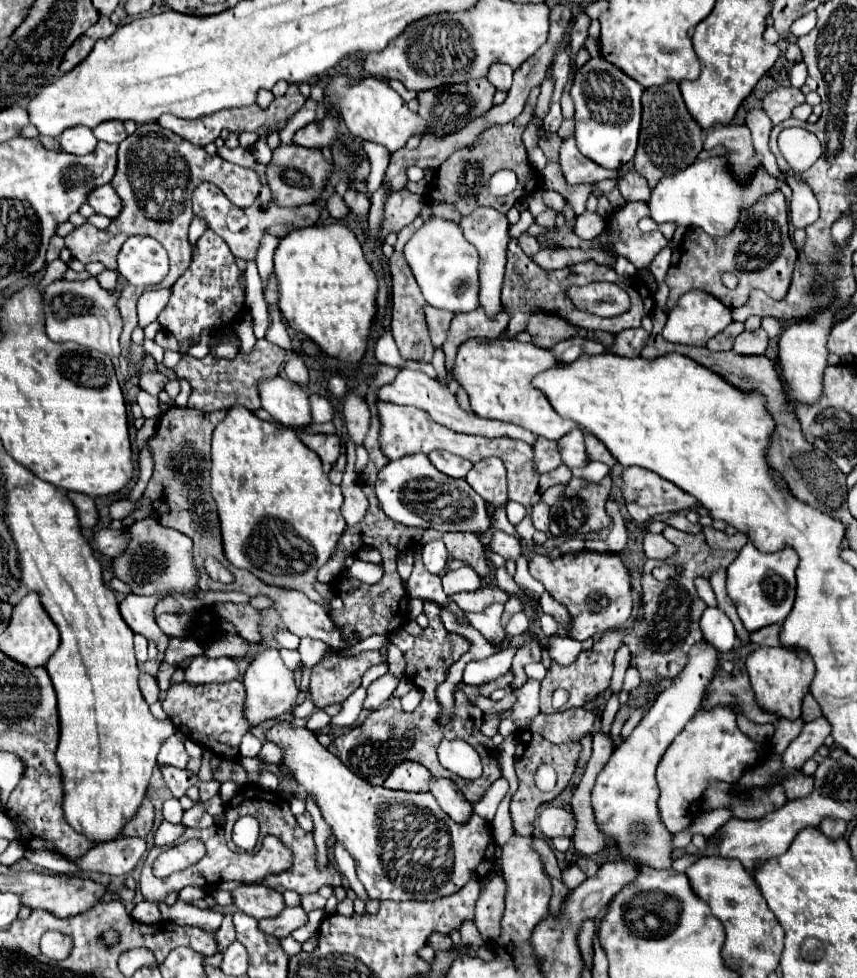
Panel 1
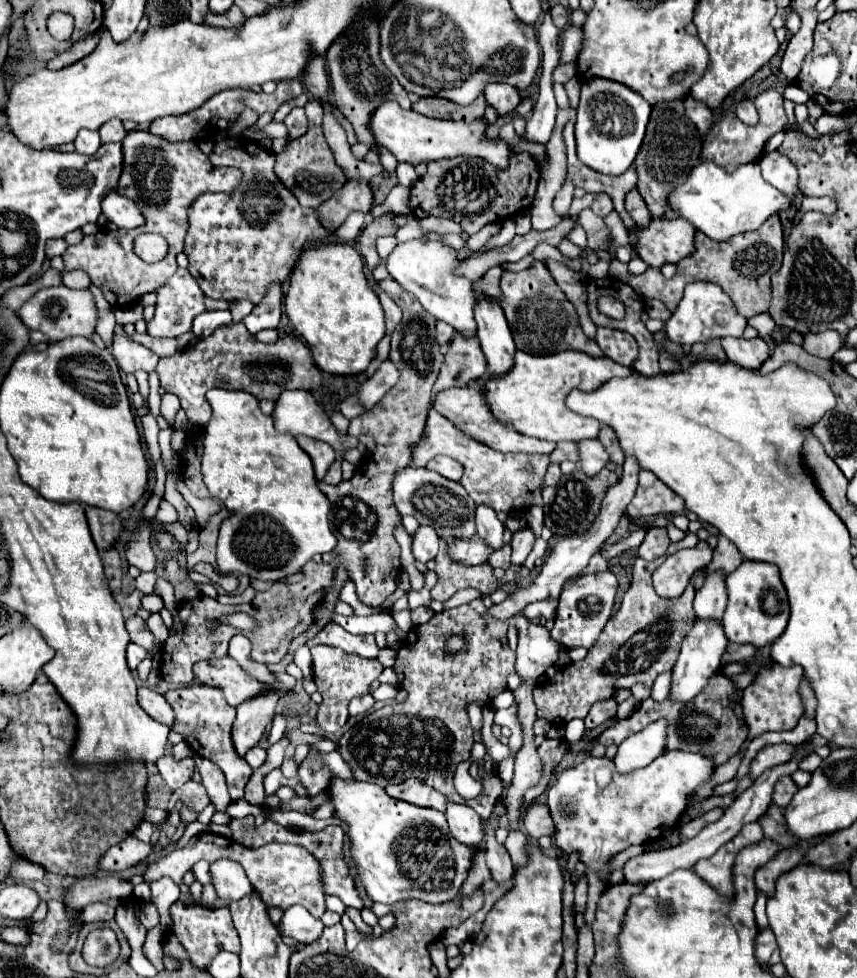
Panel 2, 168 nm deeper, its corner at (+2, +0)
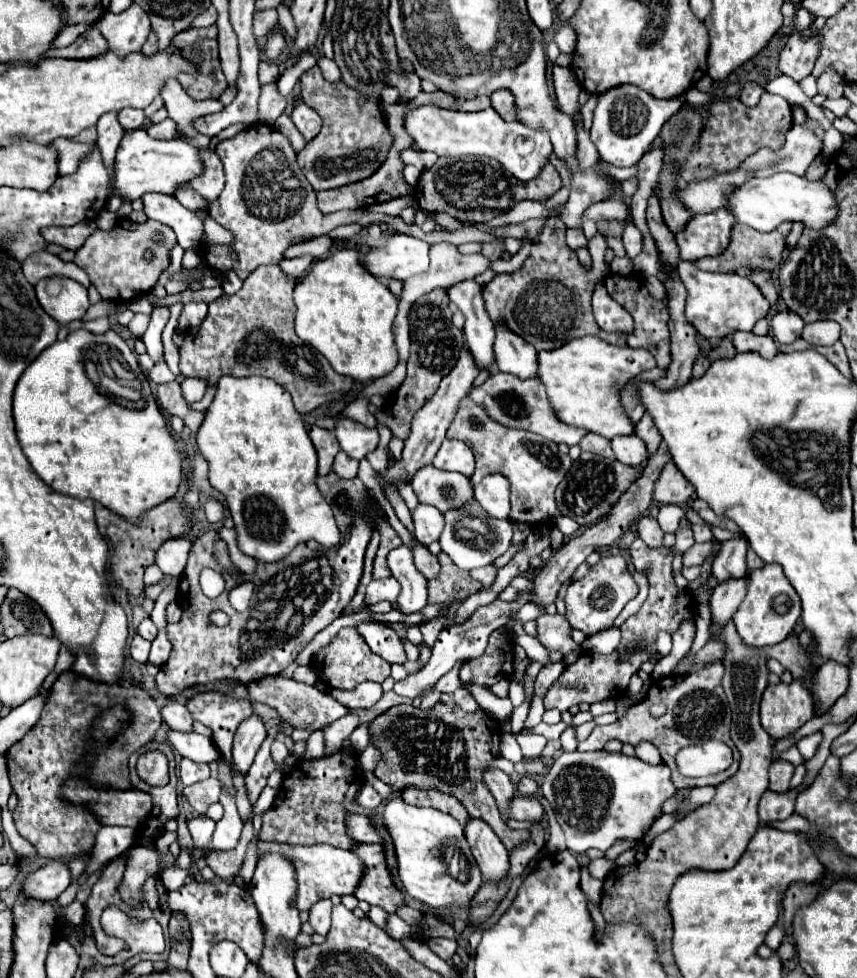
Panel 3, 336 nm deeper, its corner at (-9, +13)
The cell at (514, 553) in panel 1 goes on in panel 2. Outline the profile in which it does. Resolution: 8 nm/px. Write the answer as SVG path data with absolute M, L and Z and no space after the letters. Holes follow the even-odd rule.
M478 505L476 507L476 531L480 537L488 539L488 543L492 543L492 547L500 549L502 543L502 533L504 527L496 515L496 511L488 505Z

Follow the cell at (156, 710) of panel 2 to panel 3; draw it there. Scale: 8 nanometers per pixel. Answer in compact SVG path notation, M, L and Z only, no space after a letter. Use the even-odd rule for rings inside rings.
M175 698L165 700L165 704L161 708L161 716L163 716L163 720L169 728L175 728L175 730L181 730L181 732L193 730L193 718L191 718L189 710L185 708L185 704L177 702Z

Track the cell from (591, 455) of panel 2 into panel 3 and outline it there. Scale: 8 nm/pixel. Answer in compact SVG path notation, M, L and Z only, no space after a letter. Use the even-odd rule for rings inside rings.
M631 434L631 436L615 436L611 440L611 448L615 452L615 458L619 462L623 462L623 464L637 466L637 464L647 460L647 448L635 434Z

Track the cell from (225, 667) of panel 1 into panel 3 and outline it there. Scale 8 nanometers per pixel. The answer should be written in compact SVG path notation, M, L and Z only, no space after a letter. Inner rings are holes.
M265 676L261 680L243 684L249 692L249 698L255 702L263 702L273 706L281 718L291 724L293 728L311 728L311 730L321 730L323 726L331 724L333 720L341 718L347 714L347 708L343 704L339 704L335 698L331 698L329 694L317 690L315 686L297 682L293 678L285 678L285 676Z

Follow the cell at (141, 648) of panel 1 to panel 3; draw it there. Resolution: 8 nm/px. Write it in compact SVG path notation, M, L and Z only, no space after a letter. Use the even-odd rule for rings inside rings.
M135 634L133 640L131 640L131 658L137 660L137 662L145 662L149 658L149 648L151 648L151 642L147 642L143 636Z

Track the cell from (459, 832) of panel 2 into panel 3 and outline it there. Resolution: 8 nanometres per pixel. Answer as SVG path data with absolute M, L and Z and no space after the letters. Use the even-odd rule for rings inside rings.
M469 818L465 826L465 836L475 860L479 862L483 878L485 880L503 878L509 866L509 852L503 846L503 842L495 838L491 826L479 822L479 818Z

